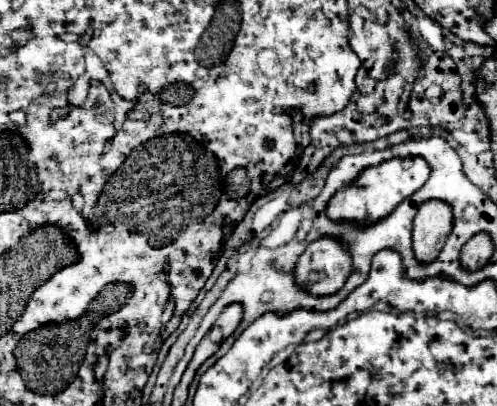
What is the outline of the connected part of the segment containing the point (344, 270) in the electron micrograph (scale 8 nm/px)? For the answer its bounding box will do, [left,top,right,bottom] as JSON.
[292,237,350,295]

